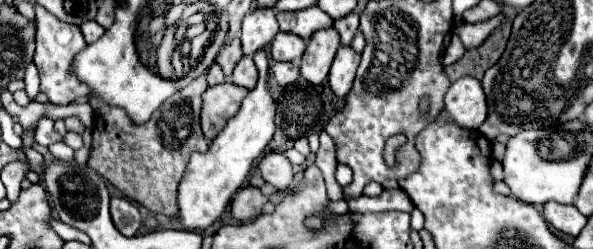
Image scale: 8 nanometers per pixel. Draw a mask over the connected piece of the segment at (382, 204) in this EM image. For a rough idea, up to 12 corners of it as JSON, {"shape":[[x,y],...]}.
{"shape":[[383,190],[358,201],[349,212],[411,212],[415,206],[403,190]]}

